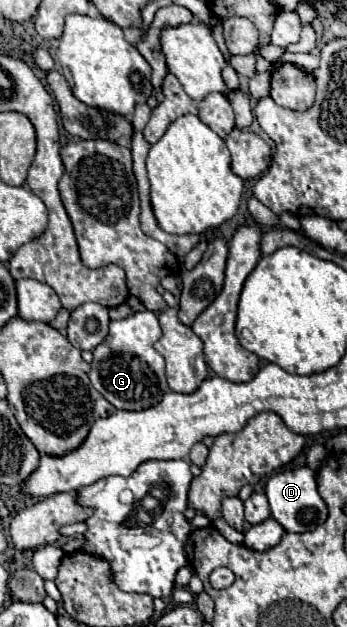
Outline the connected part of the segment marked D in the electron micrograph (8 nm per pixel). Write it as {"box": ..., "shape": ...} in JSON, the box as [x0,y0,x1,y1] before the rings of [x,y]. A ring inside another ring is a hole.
{"box":[265,466,327,532],"shape":[[[309,466],[281,470],[267,480],[265,494],[269,498],[271,516],[287,530],[287,532],[311,532],[319,524],[327,520],[327,504],[317,492],[317,474]]]}

